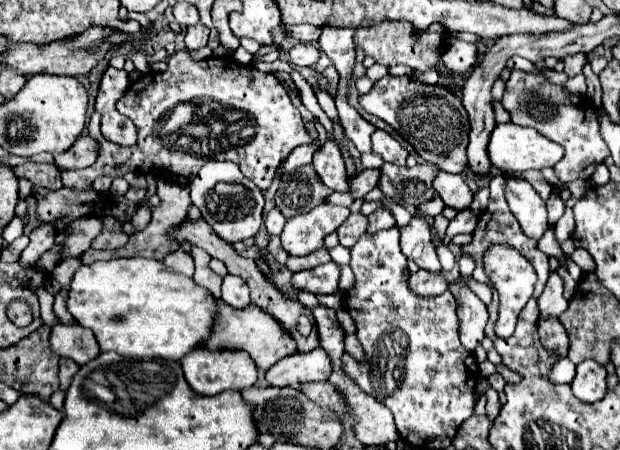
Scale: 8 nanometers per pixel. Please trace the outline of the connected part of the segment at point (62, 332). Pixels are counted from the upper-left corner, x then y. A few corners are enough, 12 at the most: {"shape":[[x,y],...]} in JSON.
{"shape":[[54,325],[50,343],[60,357],[86,365],[100,353],[92,331]]}

